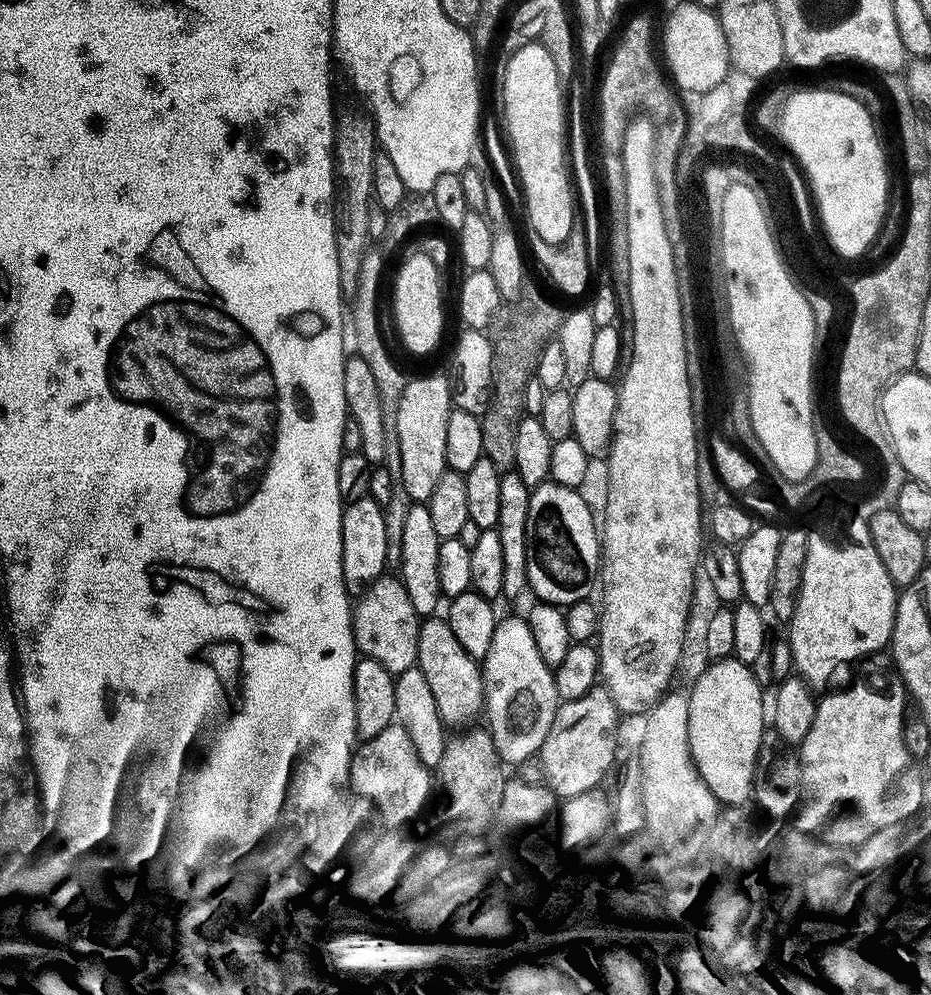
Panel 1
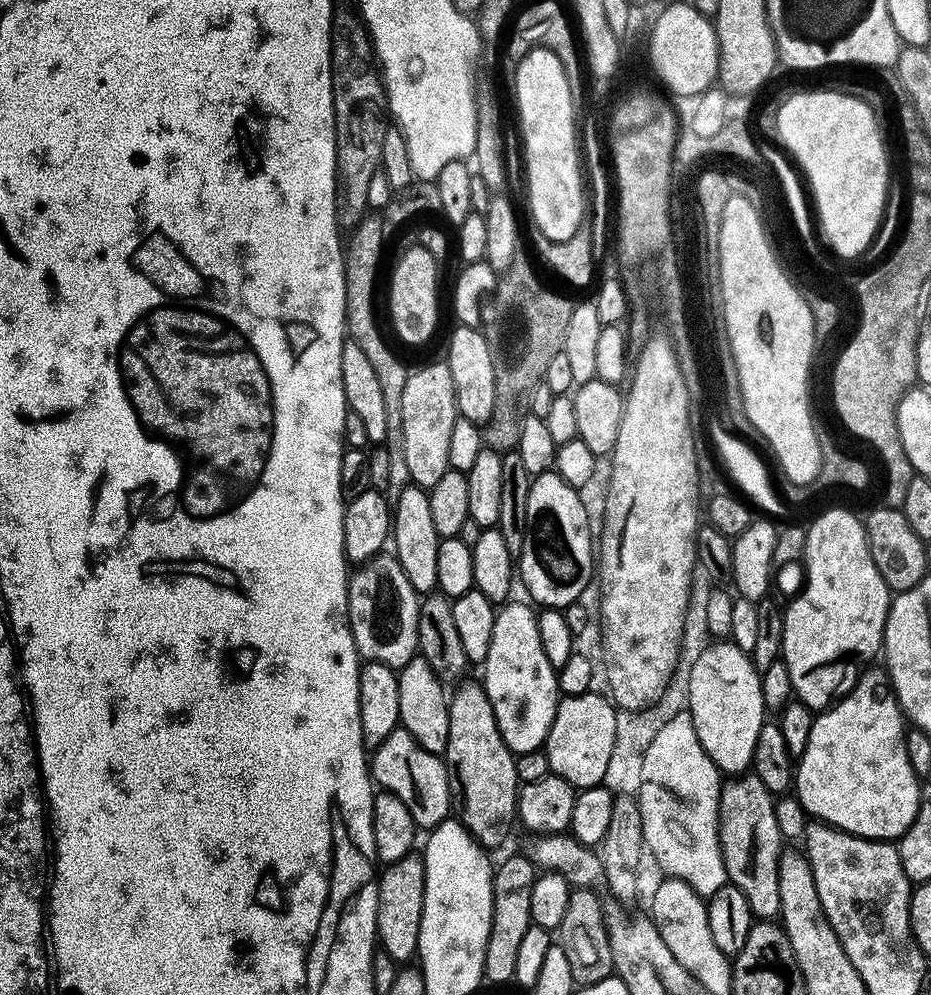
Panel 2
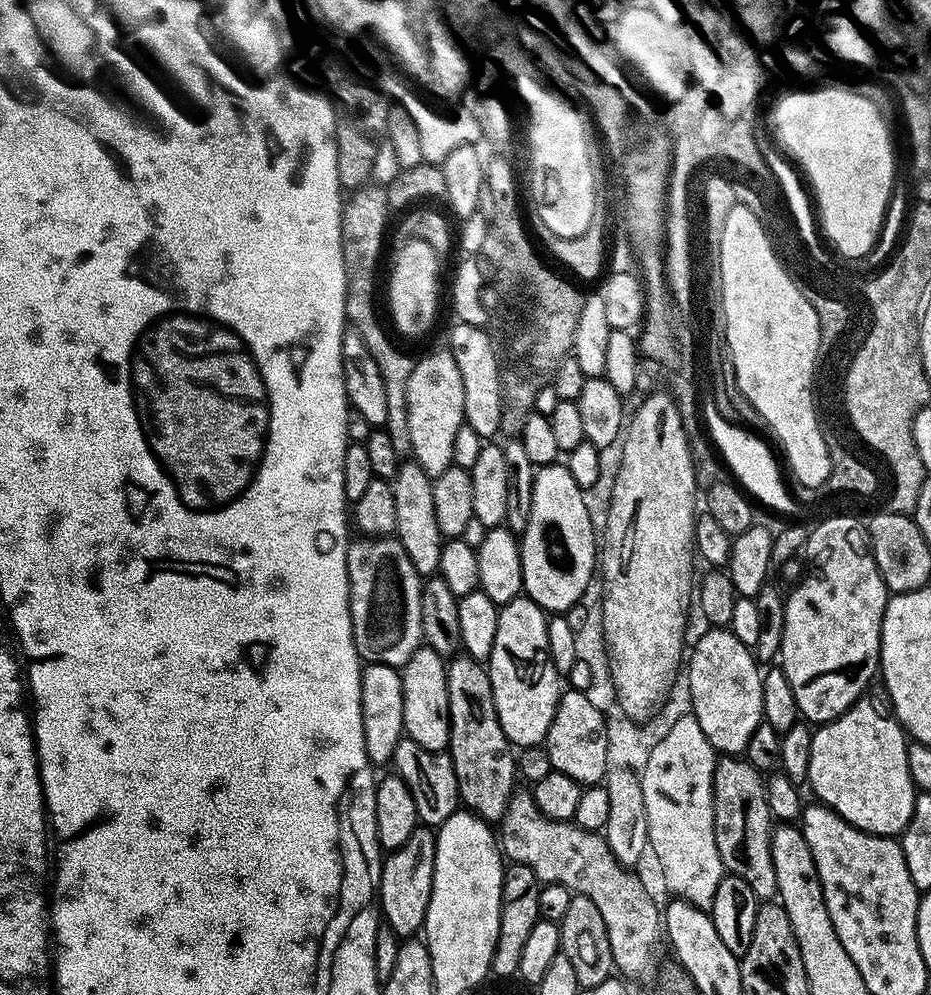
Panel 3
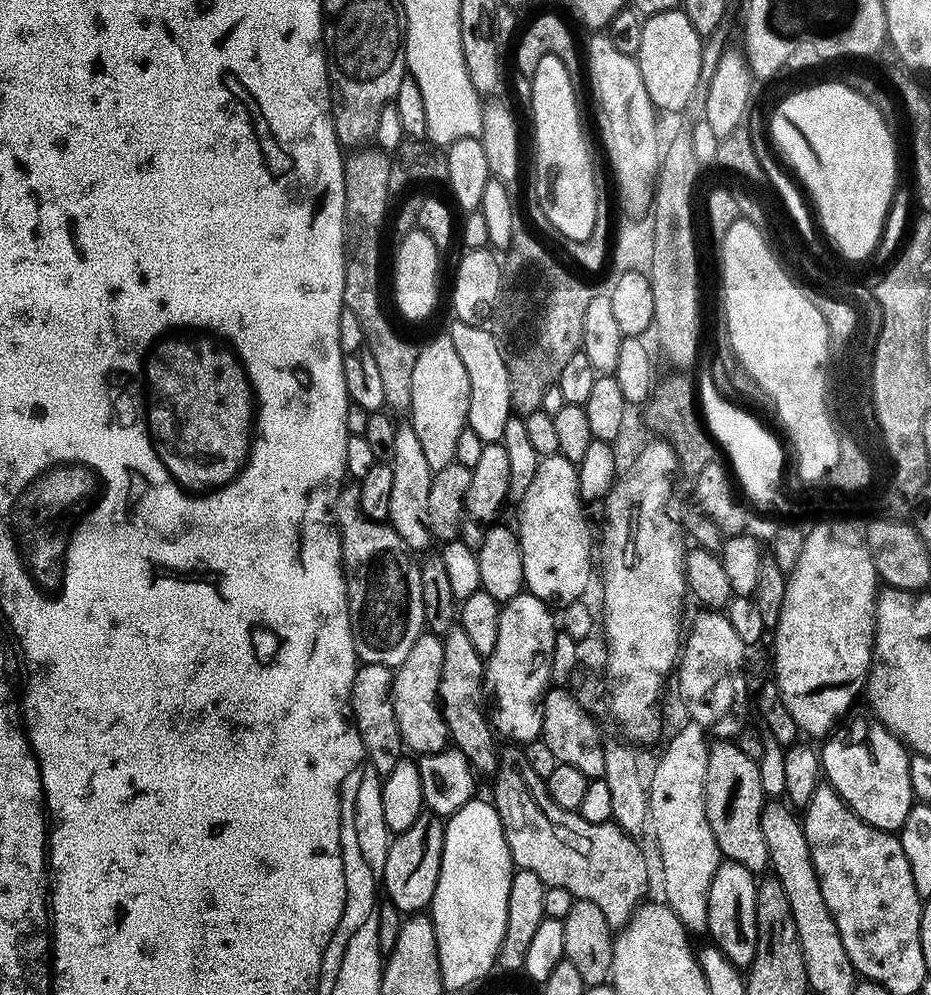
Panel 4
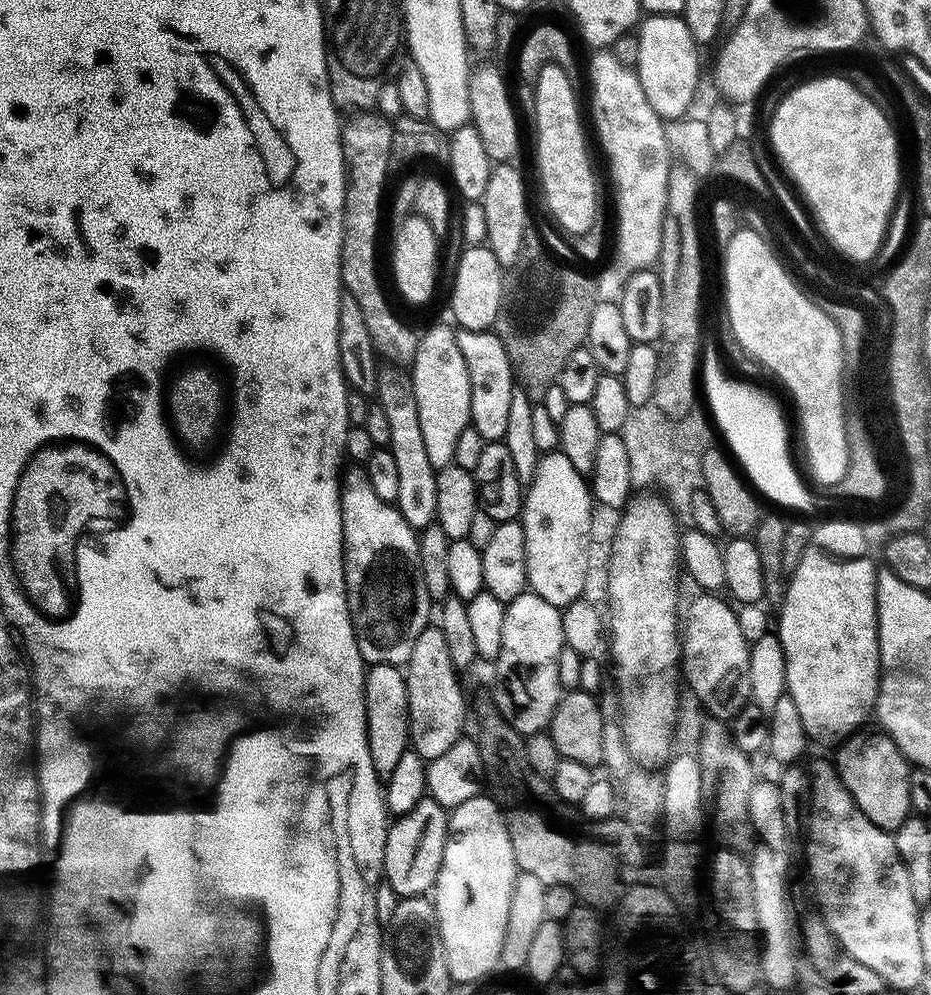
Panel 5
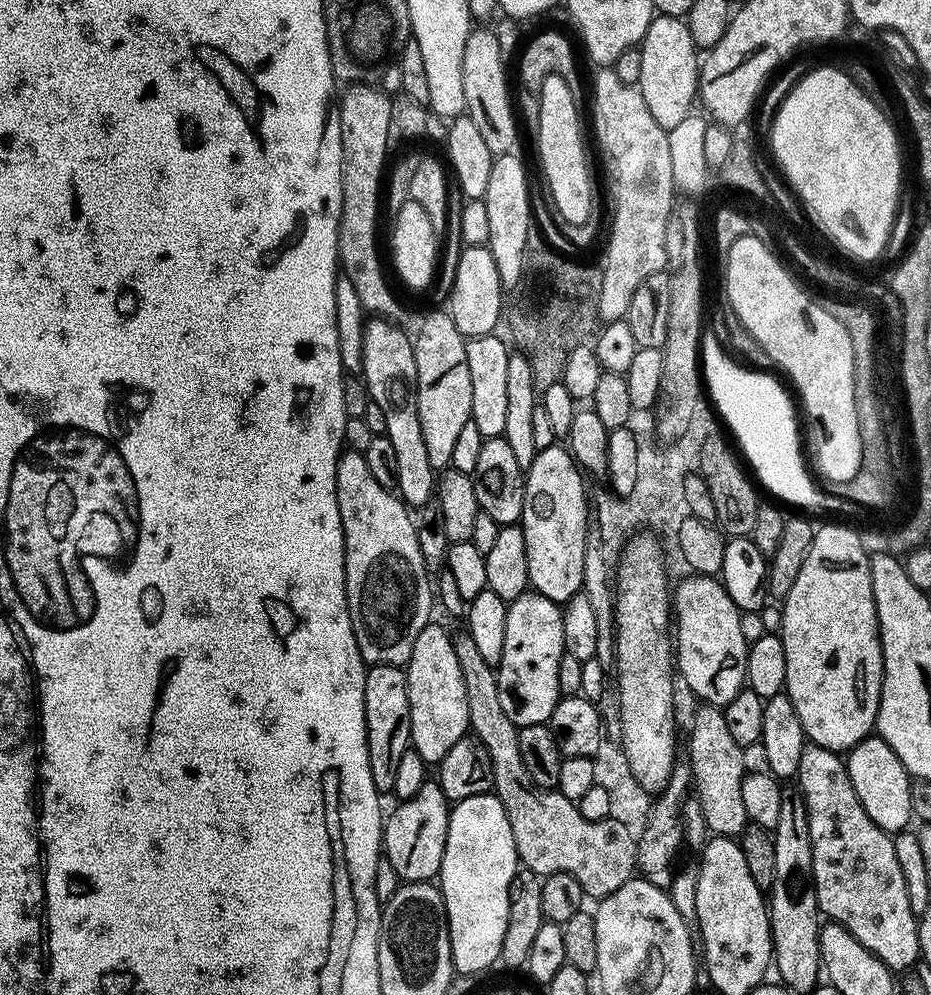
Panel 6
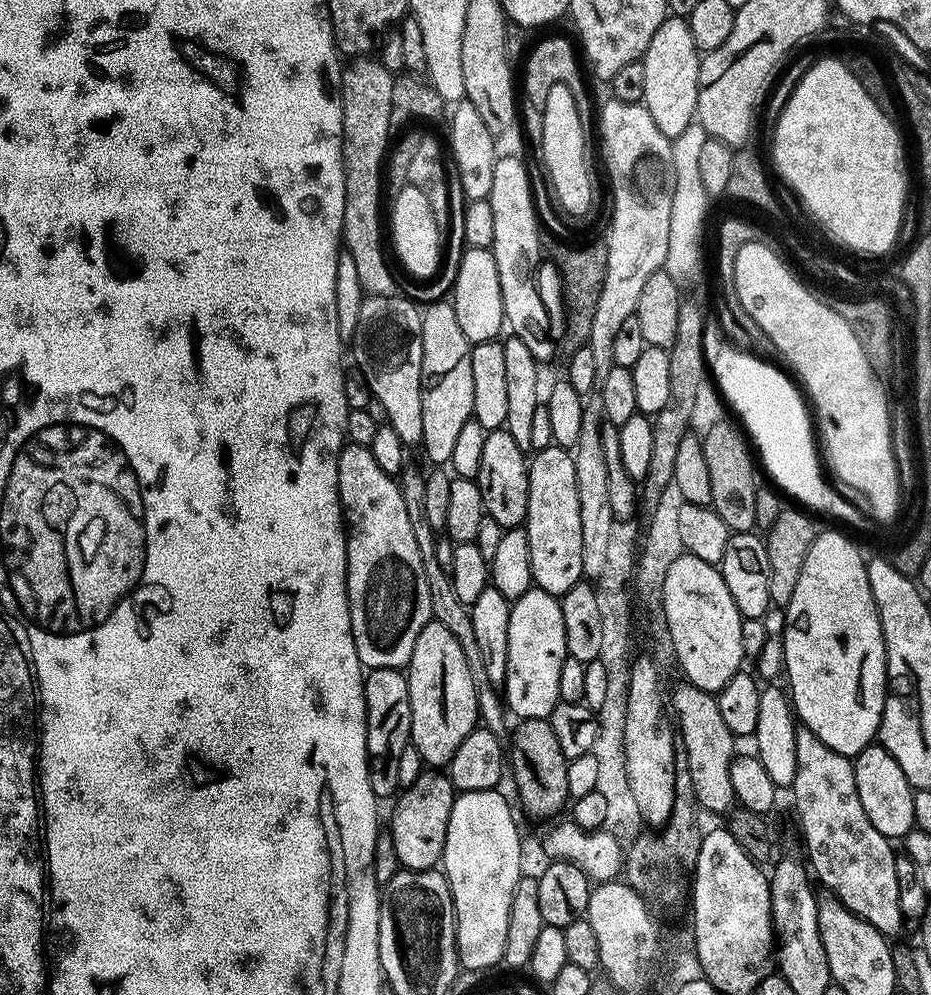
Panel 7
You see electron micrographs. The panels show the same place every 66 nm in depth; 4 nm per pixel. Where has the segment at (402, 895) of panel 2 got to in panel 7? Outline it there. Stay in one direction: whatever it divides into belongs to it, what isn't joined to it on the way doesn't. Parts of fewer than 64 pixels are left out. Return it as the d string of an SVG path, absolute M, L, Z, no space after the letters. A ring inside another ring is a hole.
M425 770L418 782L407 785L395 801L390 842L400 859L401 869L430 872L441 867L446 850L446 834L450 830L450 814L456 805L457 790L443 771Z

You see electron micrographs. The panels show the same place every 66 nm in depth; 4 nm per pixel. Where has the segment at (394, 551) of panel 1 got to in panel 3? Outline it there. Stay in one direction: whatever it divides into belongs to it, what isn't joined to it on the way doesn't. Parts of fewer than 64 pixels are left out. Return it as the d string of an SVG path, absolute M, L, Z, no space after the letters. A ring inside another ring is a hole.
M365 186L351 193L350 199L344 205L344 265L346 266L346 282L348 297L346 310L348 324L359 334L362 342L366 342L366 350L374 354L374 362L378 362L378 370L382 370L382 382L386 382L386 399L390 418L386 430L390 438L394 438L394 450L398 450L404 458L412 451L410 442L410 418L408 417L408 387L410 374L414 374L417 366L415 359L411 360L404 352L399 352L392 345L386 329L380 325L380 316L376 313L376 271L380 268L380 255L384 252L384 235L388 232L388 197L373 186Z

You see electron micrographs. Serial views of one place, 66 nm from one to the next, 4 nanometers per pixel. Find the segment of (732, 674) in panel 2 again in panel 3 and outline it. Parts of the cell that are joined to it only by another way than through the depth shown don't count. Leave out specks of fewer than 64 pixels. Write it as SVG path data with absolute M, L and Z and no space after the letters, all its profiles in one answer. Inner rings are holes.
M712 630L691 649L686 671L690 674L694 715L710 745L721 757L743 757L754 730L764 723L764 676L753 649L738 642L730 630Z

